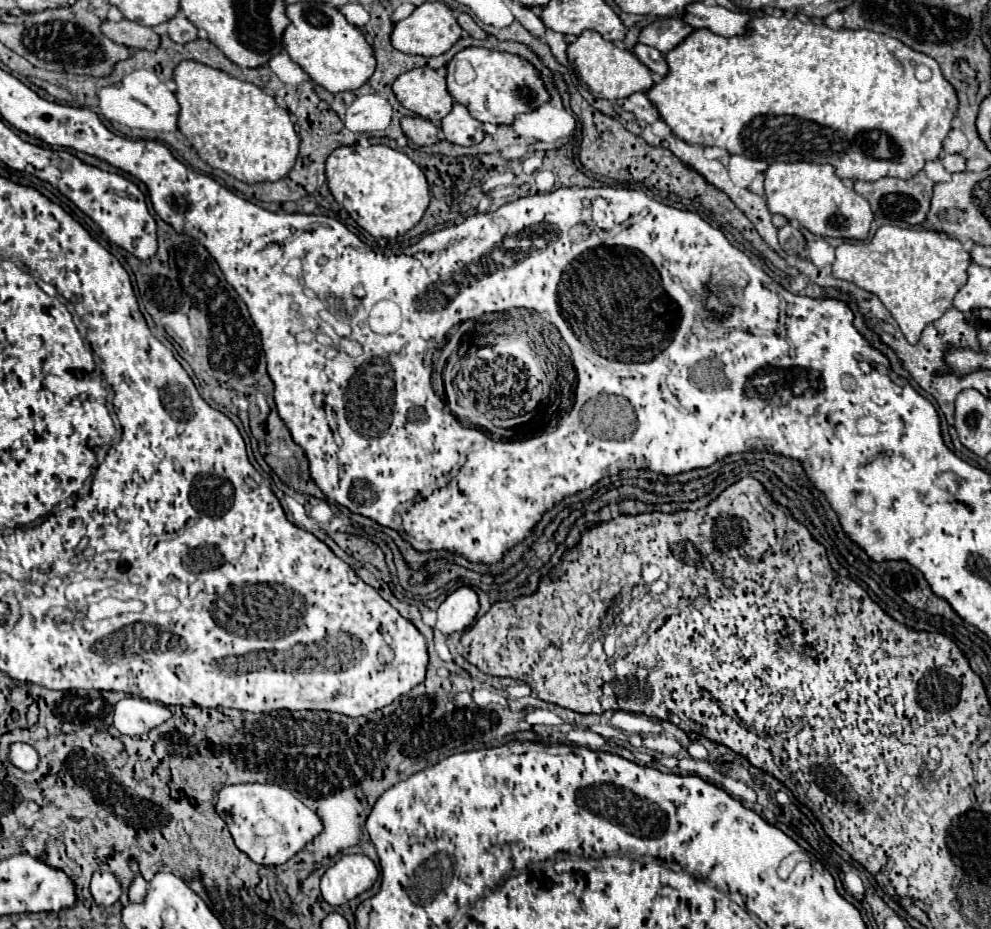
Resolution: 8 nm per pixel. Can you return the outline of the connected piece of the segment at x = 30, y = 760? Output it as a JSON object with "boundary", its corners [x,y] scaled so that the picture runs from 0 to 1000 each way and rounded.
{"boundary":[[[12,801],[8,816],[16,827],[24,831],[36,829],[40,819],[38,809],[30,801]]]}

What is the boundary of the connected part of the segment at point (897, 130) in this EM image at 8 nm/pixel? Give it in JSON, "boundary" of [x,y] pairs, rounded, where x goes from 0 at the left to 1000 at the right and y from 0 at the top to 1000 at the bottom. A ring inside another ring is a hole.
{"boundary":[[[765,17],[755,24],[755,32],[749,39],[729,41],[725,37],[718,37],[716,32],[700,32],[692,43],[688,43],[682,52],[678,52],[672,60],[674,67],[674,80],[660,90],[652,103],[668,125],[668,129],[676,136],[678,144],[694,155],[706,155],[706,157],[725,157],[735,161],[737,166],[751,166],[753,170],[771,172],[775,177],[781,174],[823,174],[823,177],[838,177],[844,183],[846,192],[856,194],[888,194],[892,189],[904,189],[904,192],[920,192],[924,185],[932,181],[936,172],[949,170],[951,153],[961,140],[961,127],[967,118],[967,105],[963,101],[963,95],[951,84],[947,67],[934,58],[926,58],[924,54],[918,54],[904,41],[898,41],[894,37],[886,37],[880,32],[840,32],[831,26],[821,24],[807,24],[805,19],[783,19],[783,17]]]}

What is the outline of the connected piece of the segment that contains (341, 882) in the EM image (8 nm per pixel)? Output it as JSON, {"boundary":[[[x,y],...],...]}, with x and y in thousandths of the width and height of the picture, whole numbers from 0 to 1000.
{"boundary":[[[351,919],[331,934],[323,945],[325,967],[335,975],[343,975],[375,956],[379,947],[381,934],[371,921]]]}

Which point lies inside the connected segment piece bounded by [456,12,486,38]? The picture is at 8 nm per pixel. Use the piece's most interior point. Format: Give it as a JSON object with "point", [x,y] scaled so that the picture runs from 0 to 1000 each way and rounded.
{"point":[470,25]}

